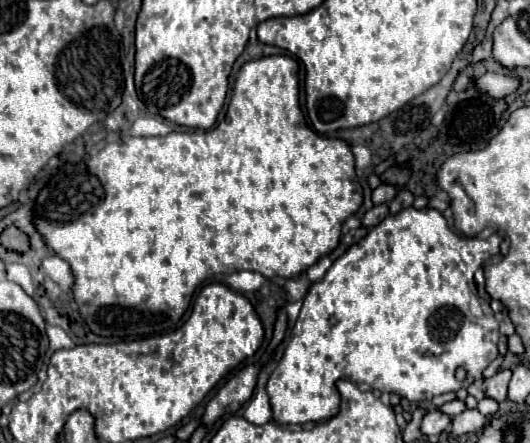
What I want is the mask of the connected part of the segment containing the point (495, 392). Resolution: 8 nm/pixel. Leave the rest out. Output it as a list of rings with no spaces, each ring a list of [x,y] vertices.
[[[499,370],[493,378],[483,382],[483,392],[487,398],[503,402],[507,398],[507,386],[511,380],[511,370]]]

